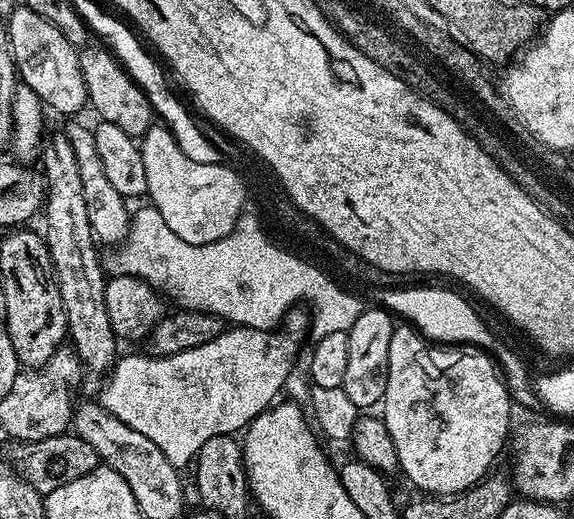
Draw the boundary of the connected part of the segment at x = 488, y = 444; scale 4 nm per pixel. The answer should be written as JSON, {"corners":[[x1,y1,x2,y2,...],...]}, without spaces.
{"corners":[[412,325,402,326,406,327,397,326,390,337,390,357,388,358,388,369,384,380,386,393,382,400,382,408,384,407,382,420,386,429,389,430,390,437,393,439,394,448,397,449,399,470,420,490,417,492,427,493,432,497,460,495,464,491,470,490,471,487,475,487,481,479,485,478,493,470,492,462,499,457,500,450,506,447,506,444,509,442,510,431,508,435,508,422,512,419,512,411,514,412,513,401,508,395,508,387,491,354,485,353,479,347,473,345,445,345,429,341,416,327]]}

